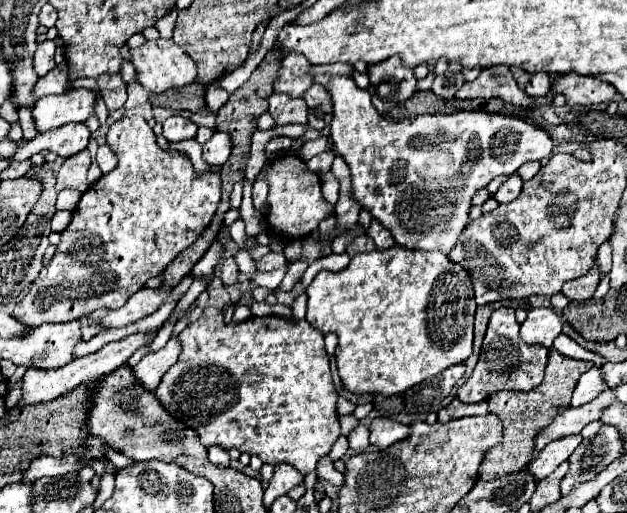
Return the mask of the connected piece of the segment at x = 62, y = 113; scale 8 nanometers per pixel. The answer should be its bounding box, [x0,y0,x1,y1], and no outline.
[34,88,96,130]

